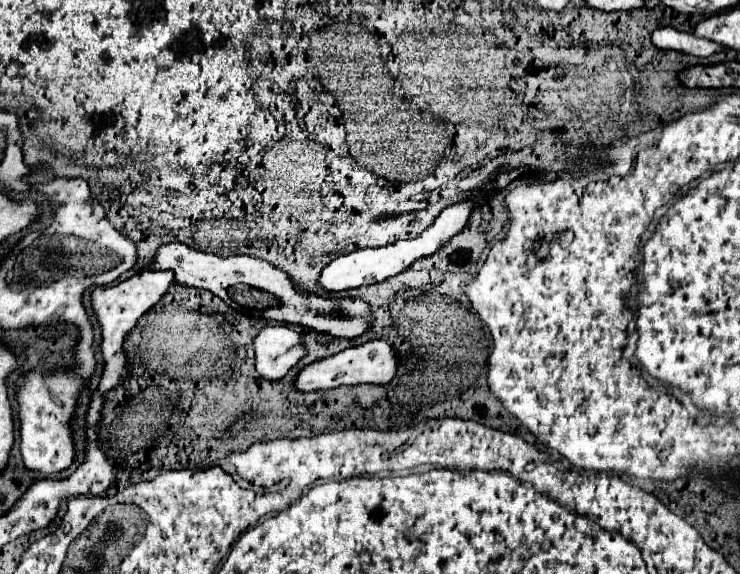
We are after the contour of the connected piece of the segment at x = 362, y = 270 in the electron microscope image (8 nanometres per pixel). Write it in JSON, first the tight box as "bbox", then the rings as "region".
{"bbox":[321,185,493,291],"region":[[[483,185],[481,187],[481,193],[477,197],[471,197],[471,199],[463,199],[455,205],[449,205],[445,207],[437,217],[435,221],[425,229],[421,231],[415,239],[401,239],[393,245],[385,245],[385,247],[379,247],[379,249],[357,249],[353,253],[347,253],[343,257],[337,257],[335,261],[331,261],[323,273],[321,273],[321,287],[325,291],[343,291],[343,289],[353,289],[353,287],[361,287],[361,285],[373,285],[373,283],[379,283],[379,281],[385,281],[401,271],[405,271],[411,263],[423,259],[423,257],[429,257],[433,253],[437,253],[445,243],[449,243],[455,235],[459,235],[461,231],[465,231],[469,227],[469,219],[471,219],[471,213],[473,209],[479,209],[483,207],[489,197],[493,197],[493,191]]]}

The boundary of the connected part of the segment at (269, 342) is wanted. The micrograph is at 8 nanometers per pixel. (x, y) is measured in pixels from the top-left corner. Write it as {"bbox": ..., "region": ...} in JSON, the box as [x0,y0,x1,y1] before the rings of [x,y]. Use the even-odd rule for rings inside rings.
{"bbox":[253,325,307,381],"region":[[[267,325],[253,343],[257,353],[257,371],[271,381],[283,379],[293,363],[299,363],[307,355],[301,335],[285,325]]]}

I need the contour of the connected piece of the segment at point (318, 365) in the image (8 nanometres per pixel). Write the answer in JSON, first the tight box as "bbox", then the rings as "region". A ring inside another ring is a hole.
{"bbox":[295,339,399,391],"region":[[[377,339],[359,347],[349,347],[347,351],[341,351],[333,357],[311,363],[299,373],[295,387],[301,391],[317,391],[317,389],[335,389],[341,385],[359,385],[359,383],[387,385],[395,377],[397,367],[399,367],[397,349],[393,349],[393,345],[387,343],[385,339]]]}

